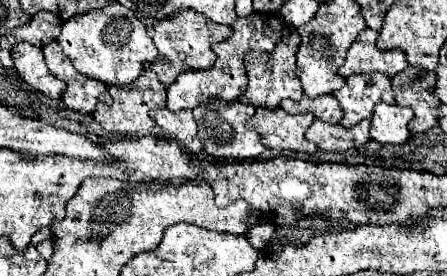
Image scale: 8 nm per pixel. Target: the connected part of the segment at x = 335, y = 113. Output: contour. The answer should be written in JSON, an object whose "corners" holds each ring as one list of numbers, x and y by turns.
{"corners":[[305,96,299,102,295,102,295,100,283,100,281,108,287,114,311,112,311,114,315,114,315,118,319,118,323,122,329,122,329,124,337,124,343,118,343,110,339,106,339,102,335,100,335,96,319,96,315,100]]}

